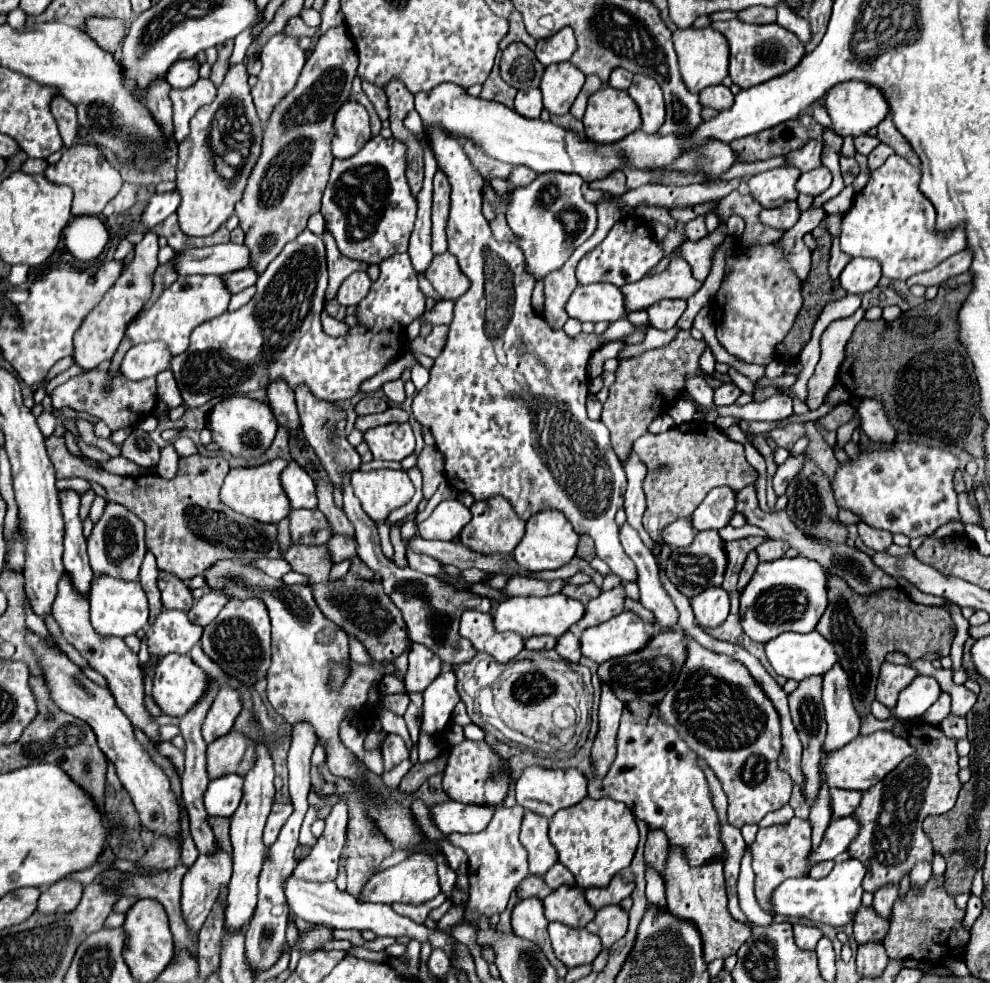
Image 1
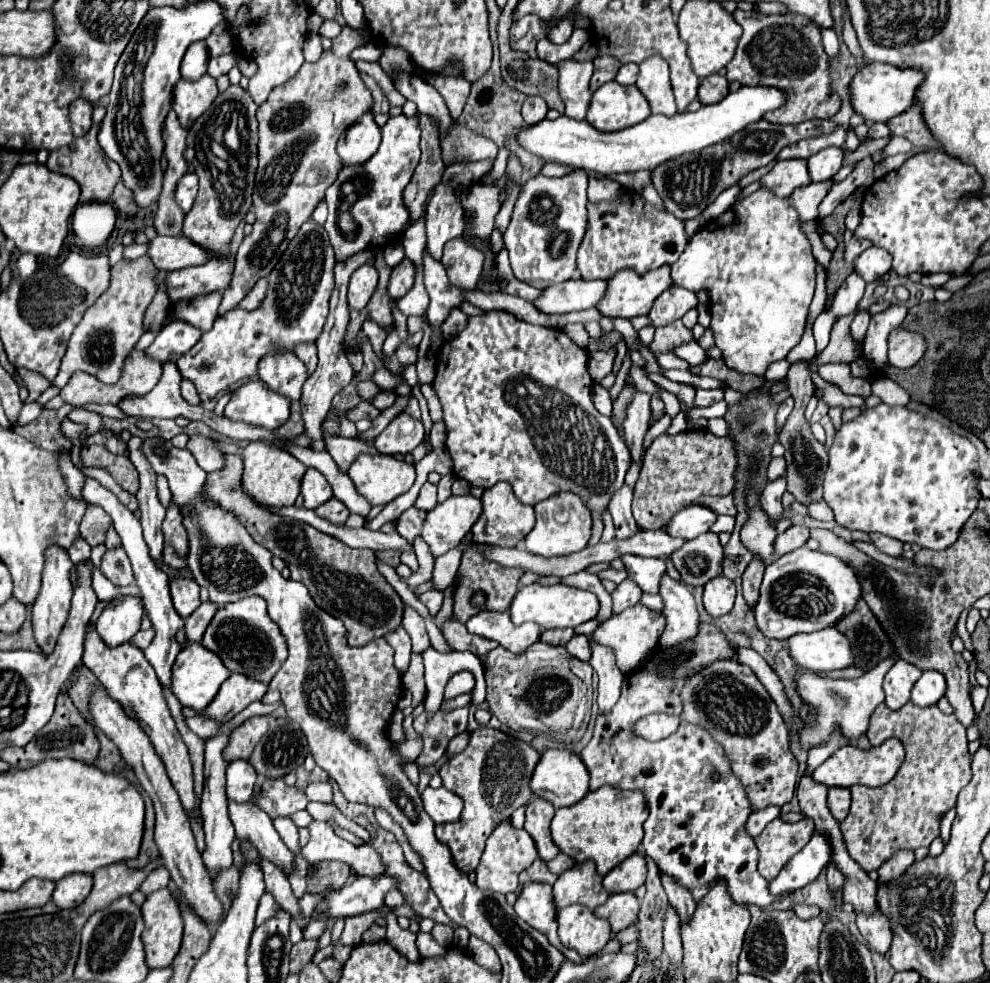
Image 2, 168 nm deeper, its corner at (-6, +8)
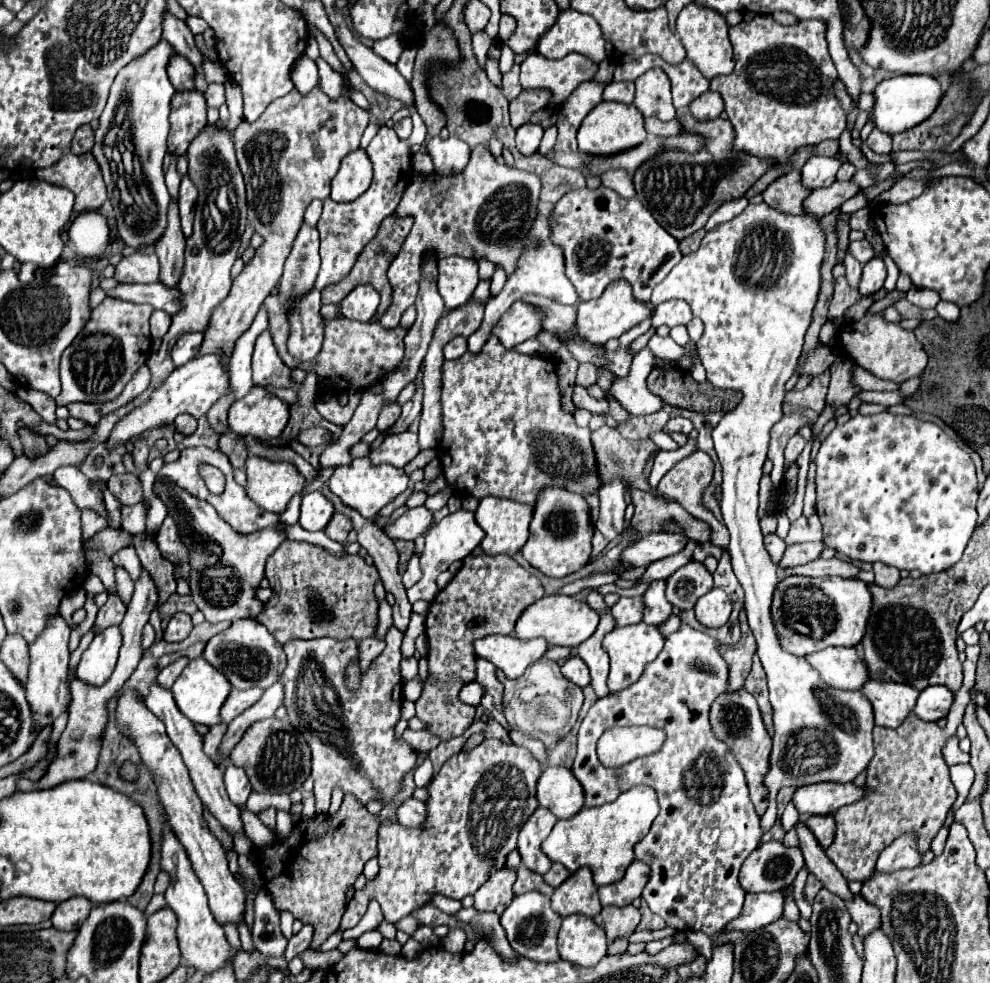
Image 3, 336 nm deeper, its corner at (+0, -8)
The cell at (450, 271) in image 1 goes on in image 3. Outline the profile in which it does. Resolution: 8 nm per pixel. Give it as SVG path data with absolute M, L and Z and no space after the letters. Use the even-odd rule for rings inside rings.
M448 256L438 260L438 292L446 308L458 308L468 302L478 284L478 266L474 260L462 256Z

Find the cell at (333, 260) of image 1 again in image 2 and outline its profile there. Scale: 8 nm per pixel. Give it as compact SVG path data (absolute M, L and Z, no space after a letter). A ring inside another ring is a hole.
M364 250L364 252L358 252L356 256L352 256L346 264L336 264L334 268L334 290L332 290L332 296L330 296L330 314L328 314L328 320L324 324L324 330L318 338L318 368L314 370L314 374L306 380L304 388L302 388L302 418L304 418L304 424L306 424L306 434L314 440L312 442L312 448L316 450L324 450L324 440L322 440L322 432L320 432L320 424L324 420L324 416L328 414L330 410L330 402L332 398L344 388L350 384L352 376L354 376L354 370L348 362L348 358L344 356L344 350L342 350L342 338L346 334L346 326L348 326L348 302L346 302L346 290L348 290L348 280L352 276L352 272L356 268L360 268L362 264L368 264L372 262L372 252L370 250Z

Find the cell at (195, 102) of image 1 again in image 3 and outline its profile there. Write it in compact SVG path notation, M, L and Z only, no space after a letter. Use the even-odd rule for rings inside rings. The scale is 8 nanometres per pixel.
M176 92L172 96L172 114L170 114L170 136L168 152L182 156L186 154L190 142L206 126L208 104L202 92Z

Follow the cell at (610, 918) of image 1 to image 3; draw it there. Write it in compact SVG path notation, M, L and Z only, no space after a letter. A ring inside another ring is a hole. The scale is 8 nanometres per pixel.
M606 906L594 918L594 922L604 928L608 942L614 942L618 938L630 936L636 930L636 926L640 922L640 912L634 906L624 906L624 908Z

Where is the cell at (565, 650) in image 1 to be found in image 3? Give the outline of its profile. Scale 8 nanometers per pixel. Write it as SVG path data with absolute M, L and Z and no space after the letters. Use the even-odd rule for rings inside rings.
M572 656L562 664L562 674L572 680L576 686L588 686L590 684L590 674L588 674L588 666L584 664L584 660L580 656Z

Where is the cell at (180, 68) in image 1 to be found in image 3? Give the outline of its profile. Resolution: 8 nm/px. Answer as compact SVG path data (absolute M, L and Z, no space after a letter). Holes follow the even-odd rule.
M174 54L170 64L168 64L168 78L178 92L180 90L194 90L196 70L192 68L192 62L188 58Z

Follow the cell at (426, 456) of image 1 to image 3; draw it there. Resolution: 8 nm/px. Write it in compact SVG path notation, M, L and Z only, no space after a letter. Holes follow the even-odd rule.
M418 506L418 508L410 508L406 510L394 524L384 526L384 532L396 540L416 540L418 534L422 534L432 522L432 512L426 506Z

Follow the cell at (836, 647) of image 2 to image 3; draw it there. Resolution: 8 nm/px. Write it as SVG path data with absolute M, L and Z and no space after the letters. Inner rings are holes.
M824 648L806 656L808 664L818 670L820 678L832 688L858 690L868 680L868 670L856 648Z

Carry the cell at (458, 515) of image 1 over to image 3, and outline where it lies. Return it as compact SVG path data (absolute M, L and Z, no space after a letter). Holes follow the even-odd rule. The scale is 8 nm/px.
M458 510L454 514L448 514L446 518L442 518L440 522L436 522L428 536L426 536L426 544L424 544L424 552L420 556L420 568L422 568L422 580L418 580L410 590L408 590L408 600L416 602L416 600L428 600L432 602L434 596L438 594L438 586L436 586L436 576L444 570L448 570L448 566L456 560L464 560L484 538L484 530L478 526L478 522L474 520L474 512L468 510Z

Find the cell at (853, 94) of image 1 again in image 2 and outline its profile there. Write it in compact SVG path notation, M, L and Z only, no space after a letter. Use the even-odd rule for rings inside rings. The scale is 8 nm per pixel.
M868 64L858 70L852 80L852 106L858 114L872 122L888 122L890 118L906 112L916 102L918 84L924 82L924 74L912 68L896 68L892 64Z

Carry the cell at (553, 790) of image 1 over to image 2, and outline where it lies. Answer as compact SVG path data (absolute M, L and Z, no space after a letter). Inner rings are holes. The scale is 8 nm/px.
M550 748L542 754L530 788L554 808L572 806L588 794L588 770L574 752Z

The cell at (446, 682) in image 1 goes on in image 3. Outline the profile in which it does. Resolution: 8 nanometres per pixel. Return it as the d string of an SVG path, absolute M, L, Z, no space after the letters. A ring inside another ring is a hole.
M472 682L472 684L464 684L464 688L460 690L460 702L470 704L470 706L478 706L480 698L482 698L482 686Z

